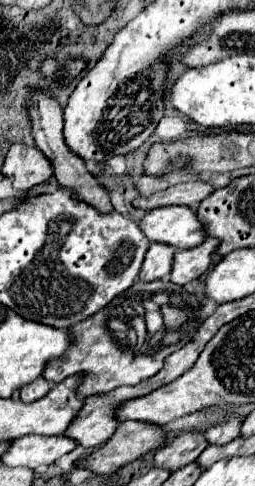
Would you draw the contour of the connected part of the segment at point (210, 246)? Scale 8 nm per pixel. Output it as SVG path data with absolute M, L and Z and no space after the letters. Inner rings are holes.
M209 236L201 246L195 246L191 250L177 250L173 260L171 282L185 286L187 282L201 278L209 270L217 246L219 246L219 240Z

